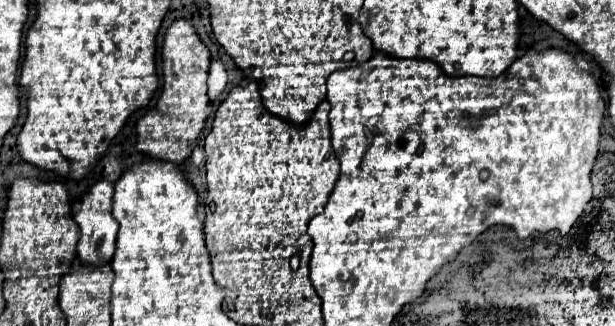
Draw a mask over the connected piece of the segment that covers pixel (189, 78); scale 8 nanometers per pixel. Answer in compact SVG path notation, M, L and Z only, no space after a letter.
M176 19L166 29L164 43L162 43L162 95L154 109L150 109L144 117L138 119L136 131L138 131L138 151L172 161L182 163L190 157L196 139L204 127L206 121L206 105L208 105L208 93L206 93L206 79L208 79L208 65L210 65L210 51L200 41L200 35L196 33L194 25L186 19Z

